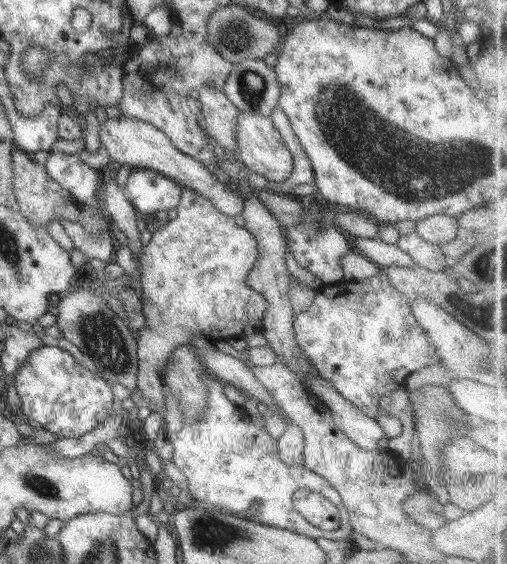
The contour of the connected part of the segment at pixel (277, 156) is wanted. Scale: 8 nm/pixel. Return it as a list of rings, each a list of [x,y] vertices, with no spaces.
[[[244,113],[238,115],[234,131],[237,160],[249,170],[262,175],[266,180],[283,182],[293,173],[293,156],[284,144],[281,134],[275,129],[269,117],[260,113]]]

